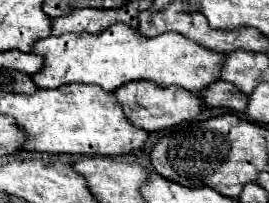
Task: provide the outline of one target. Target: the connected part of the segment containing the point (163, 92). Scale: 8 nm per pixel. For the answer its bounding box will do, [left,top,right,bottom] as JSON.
[114,81,198,131]

